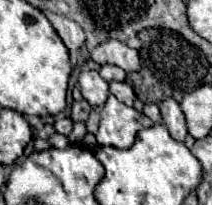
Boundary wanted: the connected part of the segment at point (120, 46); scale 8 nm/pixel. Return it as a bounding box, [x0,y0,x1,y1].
[91,39,141,73]

